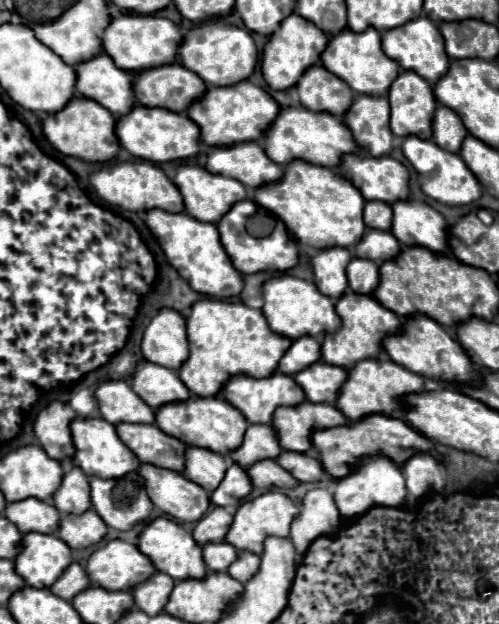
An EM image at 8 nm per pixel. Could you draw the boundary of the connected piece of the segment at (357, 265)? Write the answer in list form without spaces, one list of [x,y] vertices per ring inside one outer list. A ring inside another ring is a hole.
[[[354,258],[348,264],[348,282],[356,294],[372,294],[380,282],[380,266],[372,260]]]

